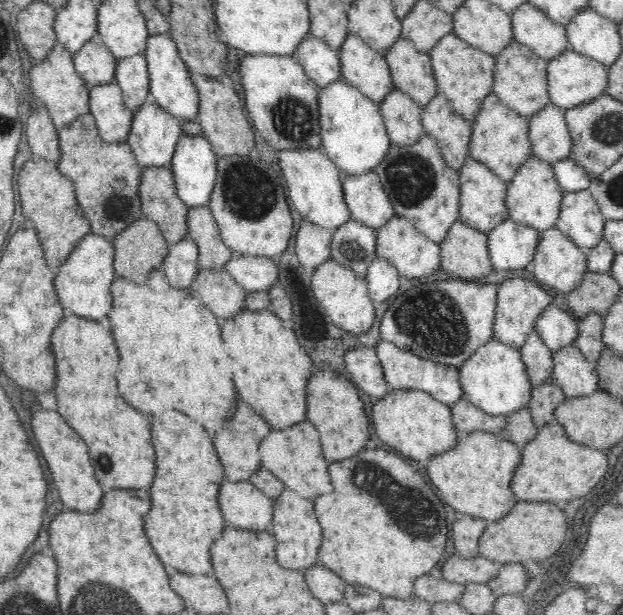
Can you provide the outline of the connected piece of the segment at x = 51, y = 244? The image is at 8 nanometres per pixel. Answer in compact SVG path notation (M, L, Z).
M39 160L39 164L27 161L22 166L17 184L23 215L34 224L47 264L51 268L61 266L78 240L92 233L89 219L79 207L74 193L74 183L58 173L56 163Z

